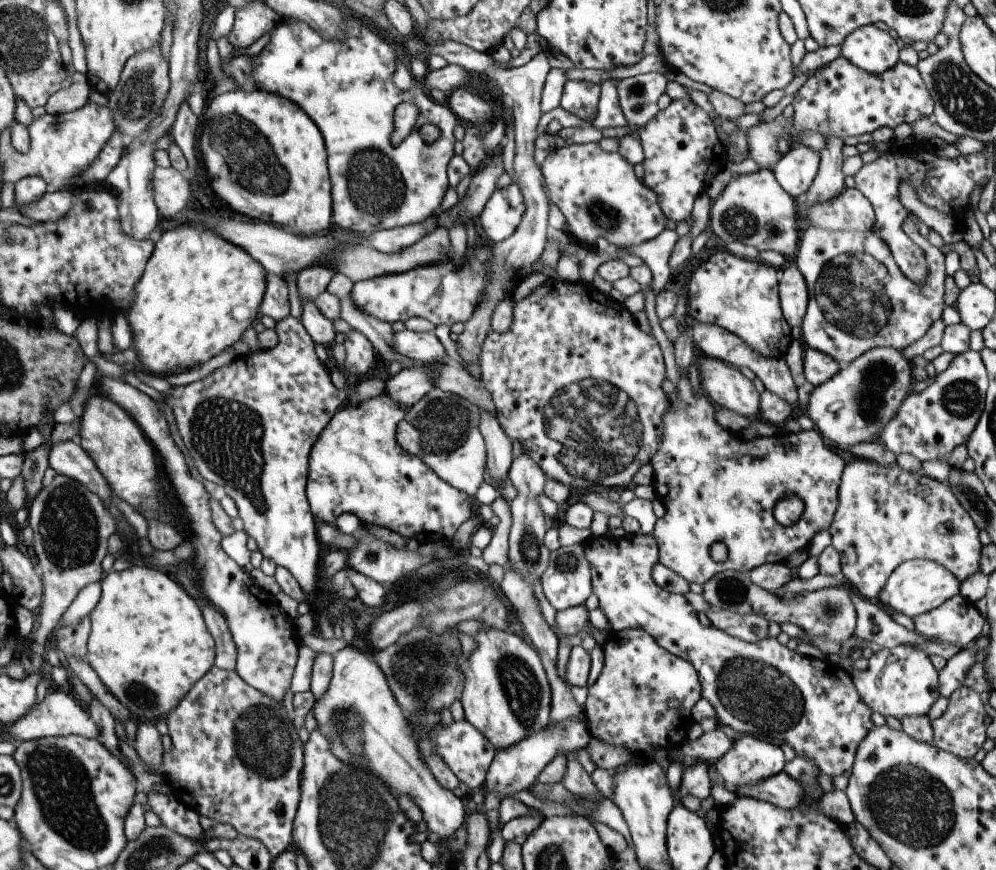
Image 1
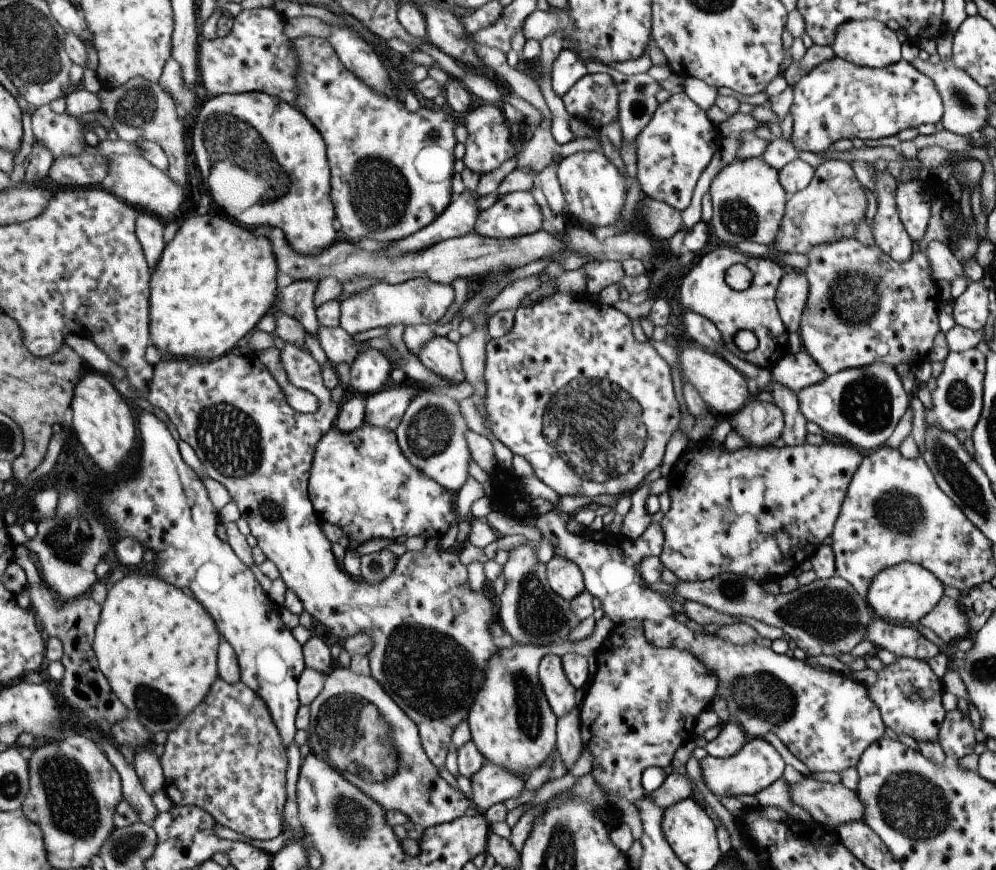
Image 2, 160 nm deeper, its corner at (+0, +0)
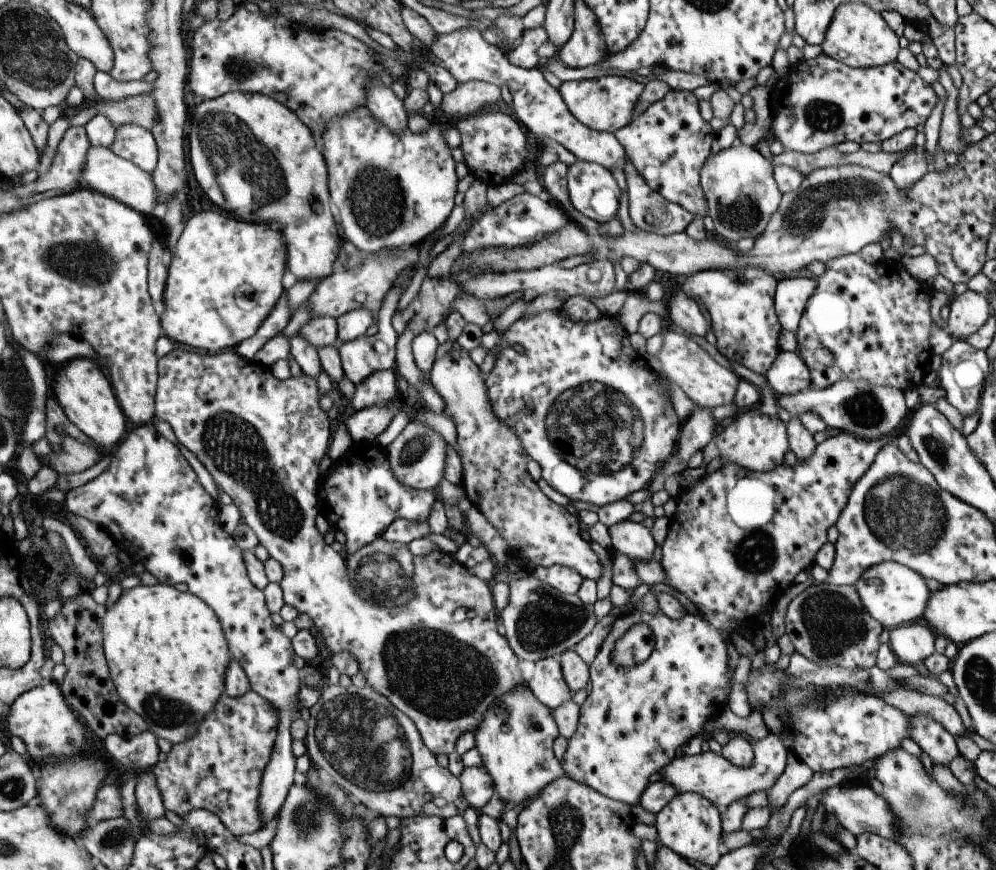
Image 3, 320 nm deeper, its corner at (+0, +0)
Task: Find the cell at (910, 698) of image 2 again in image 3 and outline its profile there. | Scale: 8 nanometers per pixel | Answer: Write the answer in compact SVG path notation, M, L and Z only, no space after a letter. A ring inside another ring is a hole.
M919 714L908 717L911 740L915 741L922 752L929 756L933 765L946 767L952 758L959 755L954 736L945 731L930 716Z

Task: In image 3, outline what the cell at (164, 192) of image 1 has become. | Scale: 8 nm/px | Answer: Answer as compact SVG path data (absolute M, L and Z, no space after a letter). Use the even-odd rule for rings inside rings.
M89 144L86 152L85 168L82 170L83 186L107 194L136 211L146 215L147 218L154 217L161 202L154 183L152 173L143 170L134 162L116 155L109 147L93 146Z

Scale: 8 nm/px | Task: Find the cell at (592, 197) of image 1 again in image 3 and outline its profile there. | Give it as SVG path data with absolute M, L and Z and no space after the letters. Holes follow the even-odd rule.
M577 159L575 164L567 166L565 180L568 199L579 214L583 214L583 216L587 216L599 224L616 216L620 190L610 170L599 166L597 163L588 163Z

